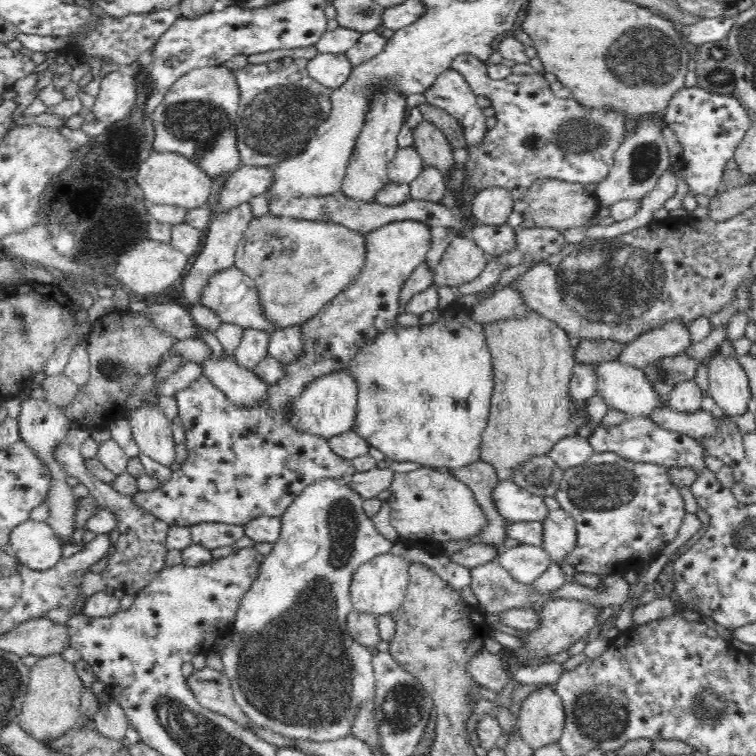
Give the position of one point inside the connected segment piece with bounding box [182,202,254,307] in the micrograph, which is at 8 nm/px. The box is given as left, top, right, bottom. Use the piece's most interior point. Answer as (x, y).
(226, 229)

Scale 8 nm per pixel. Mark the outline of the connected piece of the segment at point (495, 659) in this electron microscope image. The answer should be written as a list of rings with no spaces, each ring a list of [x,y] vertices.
[[[484,648],[468,662],[468,673],[472,675],[472,679],[479,686],[495,690],[498,694],[512,679],[501,656],[501,654],[491,654]]]

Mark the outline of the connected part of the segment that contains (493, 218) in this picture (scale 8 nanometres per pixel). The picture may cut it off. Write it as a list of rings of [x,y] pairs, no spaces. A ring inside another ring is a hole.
[[[484,188],[474,192],[472,213],[479,225],[507,225],[514,201],[512,193],[506,188]]]

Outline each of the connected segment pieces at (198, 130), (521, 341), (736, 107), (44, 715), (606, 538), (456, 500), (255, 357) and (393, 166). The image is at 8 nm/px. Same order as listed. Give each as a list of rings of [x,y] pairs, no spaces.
[[[223,64],[194,68],[182,76],[164,97],[162,104],[151,116],[155,130],[153,150],[156,152],[177,152],[194,161],[212,180],[218,176],[228,178],[240,168],[240,153],[237,147],[237,128],[234,120],[239,112],[240,90],[233,70]]]
[[[533,309],[526,316],[486,324],[484,335],[493,364],[494,388],[488,425],[482,434],[480,461],[494,466],[498,481],[513,481],[518,467],[533,457],[549,455],[559,440],[577,435],[580,421],[573,411],[568,391],[576,364],[575,349],[568,342],[569,336],[565,329]]]
[[[698,86],[676,92],[666,108],[664,124],[670,127],[682,146],[682,155],[677,167],[692,194],[714,196],[722,182],[729,160],[742,142],[753,121],[739,99],[734,95],[707,92]]]
[[[60,653],[42,656],[30,669],[26,700],[16,722],[32,738],[39,741],[58,738],[77,724],[81,717],[81,697],[85,689],[75,663],[62,659]]]
[[[614,452],[596,453],[581,466],[564,471],[555,498],[561,509],[569,512],[576,523],[576,546],[565,559],[578,573],[606,575],[623,573],[650,565],[661,549],[670,544],[686,513],[680,490],[670,481],[669,468],[658,464],[634,463]]]
[[[422,467],[405,474],[396,473],[389,492],[389,521],[400,538],[442,544],[446,541],[472,538],[486,524],[486,515],[478,506],[470,488],[444,470]]]
[[[253,328],[244,329],[242,342],[233,356],[236,364],[252,371],[256,364],[262,362],[269,355],[268,340],[270,340],[270,335],[267,331],[254,330]]]
[[[413,147],[399,148],[388,168],[389,182],[409,185],[425,167],[420,153]]]

